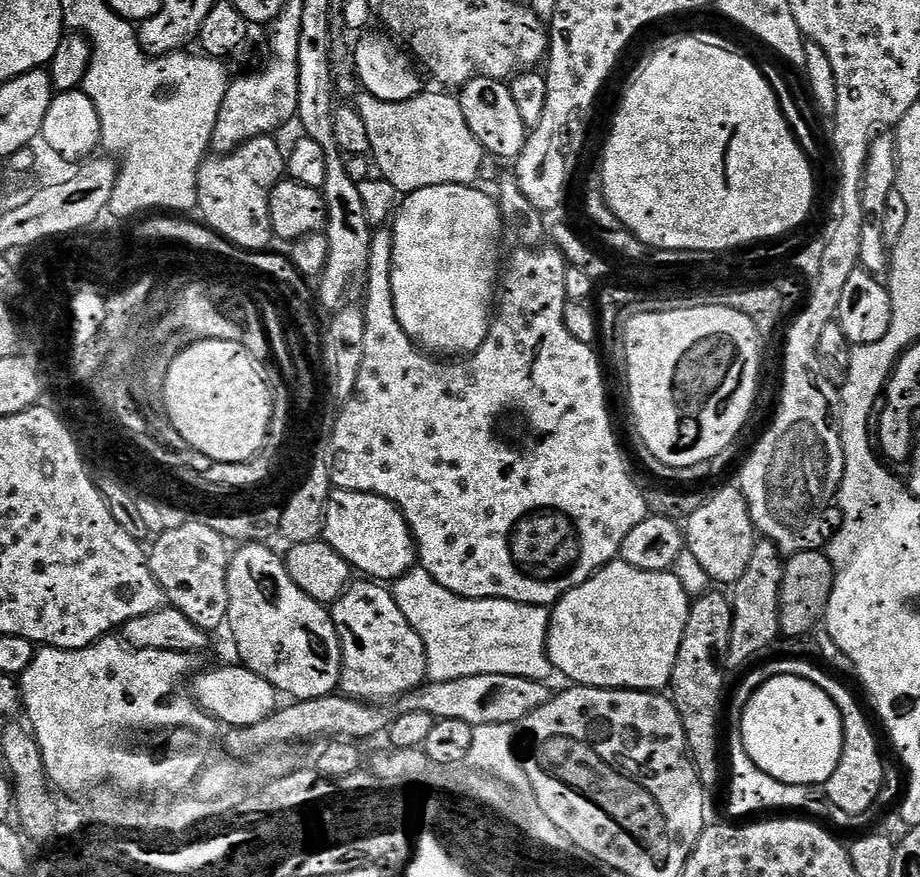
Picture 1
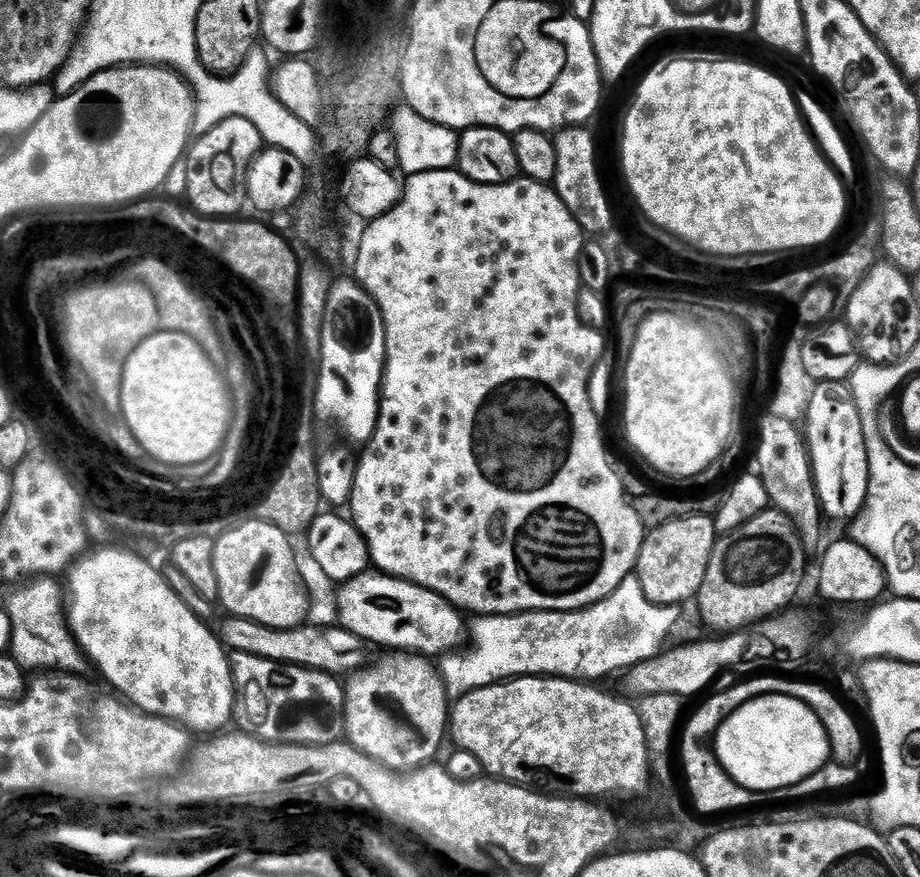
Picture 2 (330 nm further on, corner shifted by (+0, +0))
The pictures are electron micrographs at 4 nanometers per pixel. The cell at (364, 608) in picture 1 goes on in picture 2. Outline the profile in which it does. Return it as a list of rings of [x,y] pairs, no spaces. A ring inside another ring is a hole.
[[[396,650],[384,654],[377,664],[351,673],[346,680],[344,693],[344,726],[347,743],[362,750],[378,763],[397,770],[425,767],[440,752],[440,743],[450,728],[450,697],[444,686],[444,677],[429,657]]]

